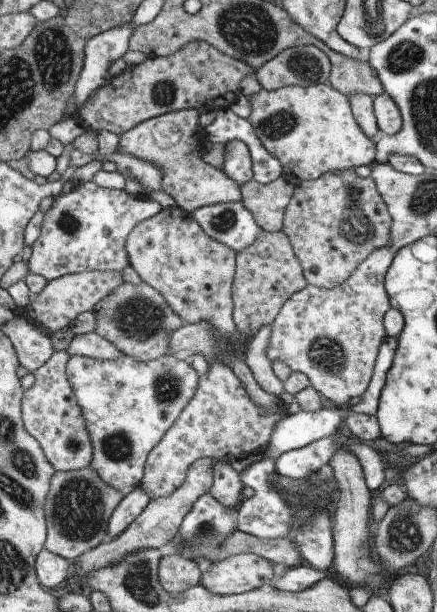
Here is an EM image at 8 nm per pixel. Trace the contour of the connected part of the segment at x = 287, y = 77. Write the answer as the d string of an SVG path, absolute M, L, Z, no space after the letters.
M292 46L255 69L254 75L265 91L285 85L308 87L328 82L330 64L324 52L315 47Z

